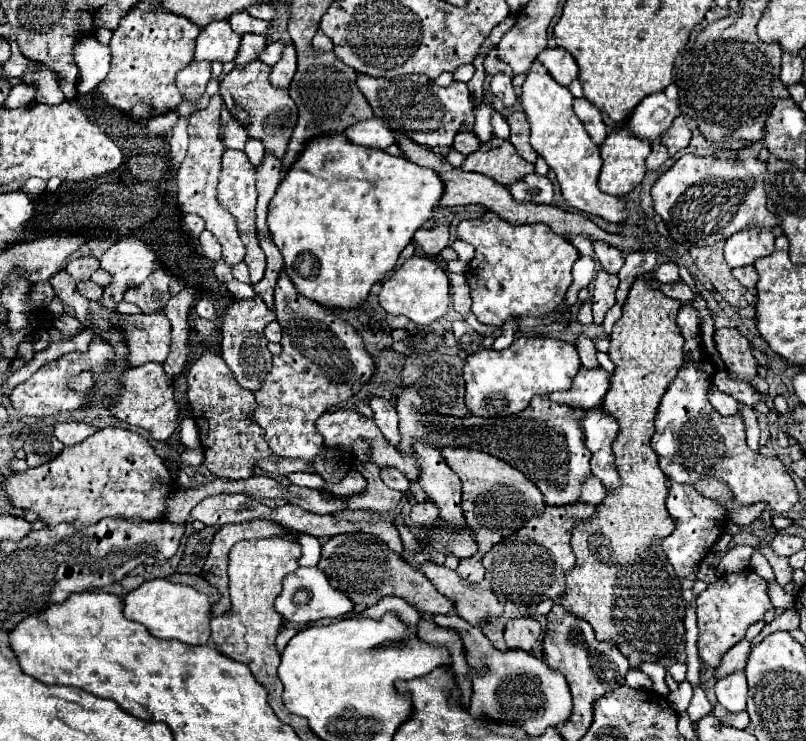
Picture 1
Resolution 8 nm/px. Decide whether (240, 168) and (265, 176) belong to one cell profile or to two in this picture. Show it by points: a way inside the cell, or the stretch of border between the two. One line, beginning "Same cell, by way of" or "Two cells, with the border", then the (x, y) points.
Two cells, with the border (255, 168), (256, 188), (258, 193), (257, 206), (255, 209), (257, 214), (255, 225), (257, 228), (257, 233), (259, 233), (259, 235)

